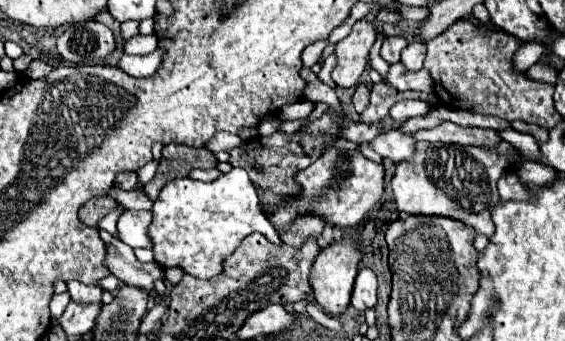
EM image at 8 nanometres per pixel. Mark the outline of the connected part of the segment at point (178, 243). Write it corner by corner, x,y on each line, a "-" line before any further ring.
190,178
170,180
160,190
148,226
154,262
160,268
180,268
194,278
218,276
224,258
228,258
252,232
260,232
270,242
282,244
266,216
260,214
258,204
212,204
212,182
196,182

